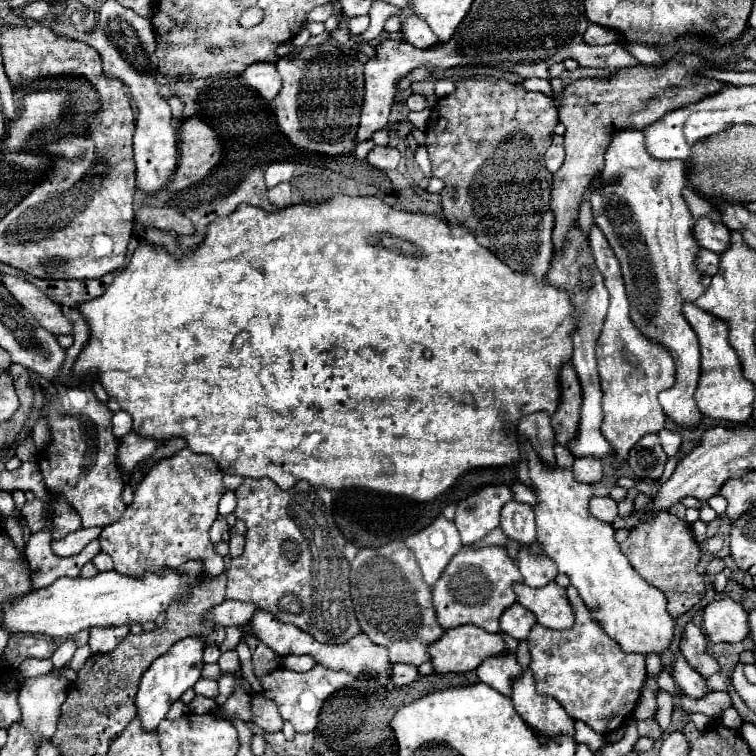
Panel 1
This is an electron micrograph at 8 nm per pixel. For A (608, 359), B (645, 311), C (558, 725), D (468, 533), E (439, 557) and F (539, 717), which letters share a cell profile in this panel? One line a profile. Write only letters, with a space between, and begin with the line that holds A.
A
B
C F
D
E

